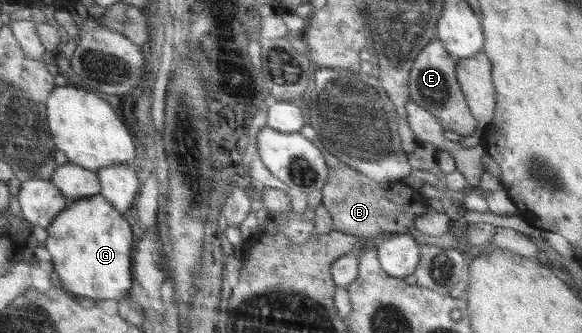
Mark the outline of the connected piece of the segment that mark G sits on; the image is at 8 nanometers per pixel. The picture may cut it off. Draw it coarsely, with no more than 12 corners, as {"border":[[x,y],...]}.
{"border":[[99,193],[46,231],[63,289],[127,298],[137,241]]}

